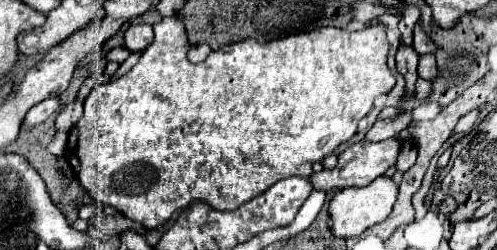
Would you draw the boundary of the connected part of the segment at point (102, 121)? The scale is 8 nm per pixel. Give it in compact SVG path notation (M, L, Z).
M177 16L163 18L153 26L155 40L147 50L143 50L141 60L121 78L113 82L99 84L85 100L85 112L81 116L81 122L77 122L69 132L69 152L65 152L65 158L69 158L69 164L75 170L77 180L83 188L89 190L89 194L107 206L117 208L125 218L141 222L145 228L157 228L167 223L173 214L186 209L193 200L205 200L215 210L237 210L241 204L249 202L251 198L263 194L267 188L271 188L275 182L289 178L289 176L307 176L311 174L311 166L315 162L321 162L325 156L329 156L339 144L347 142L357 132L357 122L369 114L373 108L373 100L379 94L387 94L395 86L395 76L387 68L387 54L389 54L389 42L385 36L383 24L367 26L359 32L345 32L341 28L317 28L311 32L301 32L293 36L285 36L271 42L257 42L253 38L243 40L239 44L223 46L207 56L207 60L199 64L191 64L187 60L187 34L183 28L183 22Z

